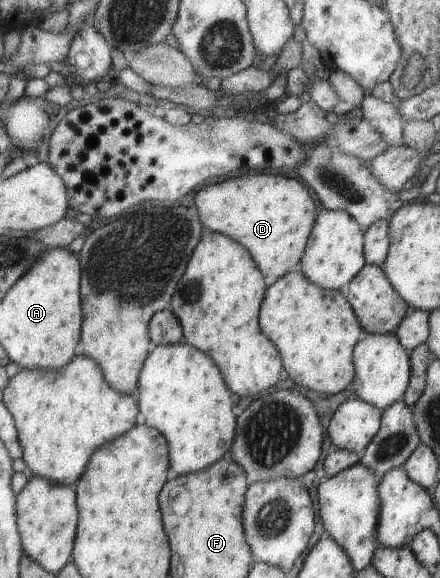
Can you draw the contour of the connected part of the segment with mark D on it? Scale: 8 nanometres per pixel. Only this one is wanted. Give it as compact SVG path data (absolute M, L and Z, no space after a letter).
M242 174L228 178L220 184L208 184L196 192L194 202L201 226L240 244L256 264L266 286L298 267L316 218L316 206L305 184L282 174Z

